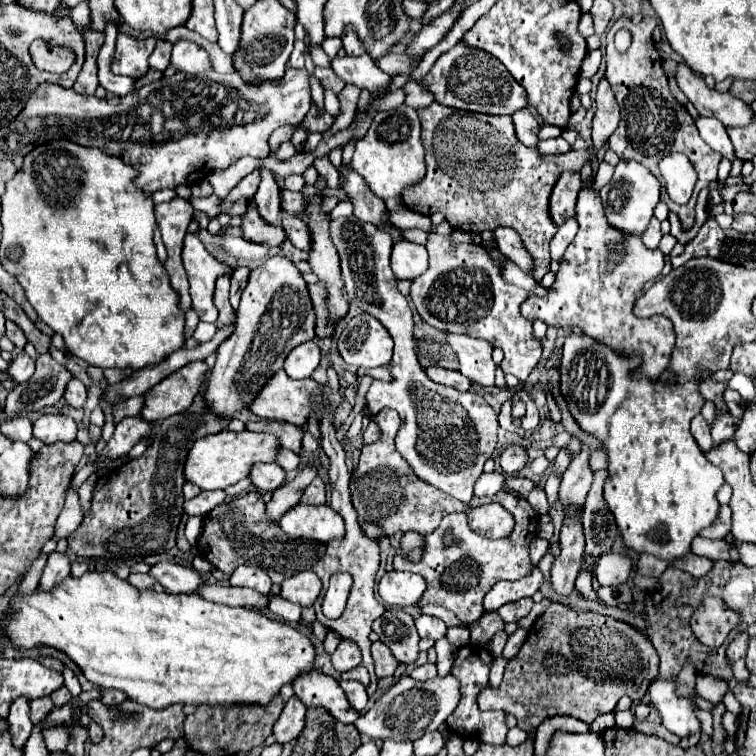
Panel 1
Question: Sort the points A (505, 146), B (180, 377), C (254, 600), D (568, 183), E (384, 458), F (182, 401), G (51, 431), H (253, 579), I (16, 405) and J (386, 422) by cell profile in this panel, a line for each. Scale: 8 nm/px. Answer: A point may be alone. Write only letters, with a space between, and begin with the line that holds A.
A
B F
C
D
E J
G
H
I

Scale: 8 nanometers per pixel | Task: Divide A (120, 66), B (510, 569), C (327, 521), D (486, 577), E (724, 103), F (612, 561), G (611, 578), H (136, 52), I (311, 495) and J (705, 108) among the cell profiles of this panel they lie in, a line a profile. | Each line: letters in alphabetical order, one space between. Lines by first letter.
A H
B D
C
E J
F G
I

